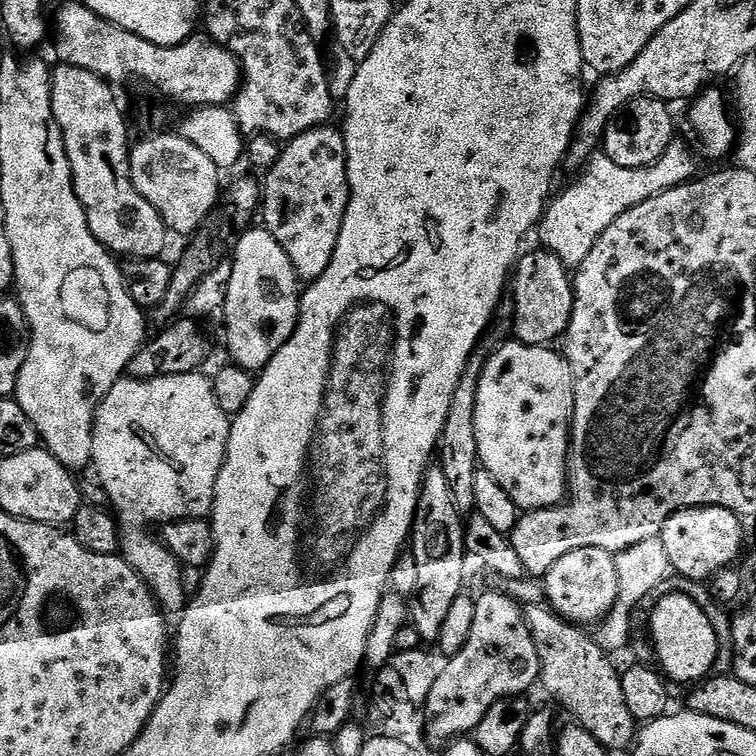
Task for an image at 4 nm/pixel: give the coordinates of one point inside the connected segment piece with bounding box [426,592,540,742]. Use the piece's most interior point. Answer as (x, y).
(498, 661)

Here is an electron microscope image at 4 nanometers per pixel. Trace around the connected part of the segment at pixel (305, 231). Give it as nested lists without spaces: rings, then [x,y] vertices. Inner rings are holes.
[[[332,126],[311,128],[281,147],[278,162],[263,177],[263,227],[286,250],[301,281],[317,280],[330,264],[342,218],[346,218],[347,161],[343,131],[335,132]]]

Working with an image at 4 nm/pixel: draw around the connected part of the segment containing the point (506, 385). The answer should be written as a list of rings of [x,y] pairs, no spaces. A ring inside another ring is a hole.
[[[509,338],[488,361],[483,361],[476,382],[476,455],[483,471],[490,473],[494,482],[498,482],[502,490],[514,498],[516,507],[524,512],[553,507],[565,495],[568,487],[574,390],[568,361],[554,349],[552,346],[524,344],[521,340]]]

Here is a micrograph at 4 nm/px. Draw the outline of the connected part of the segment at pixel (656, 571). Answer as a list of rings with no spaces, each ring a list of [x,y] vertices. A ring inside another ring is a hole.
[[[658,538],[647,540],[639,543],[638,546],[631,547],[630,550],[617,553],[615,565],[618,577],[618,598],[615,599],[611,611],[601,620],[599,627],[592,634],[598,648],[609,656],[615,656],[627,646],[632,634],[632,616],[636,608],[674,576],[670,560],[666,558],[666,552]]]

